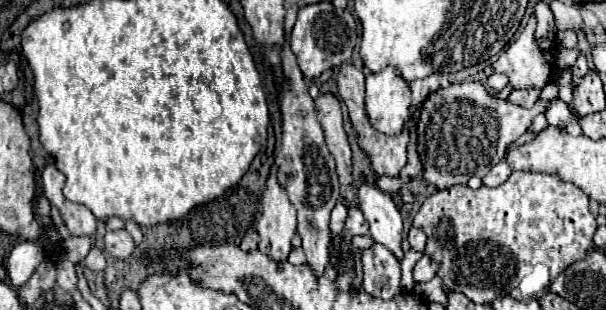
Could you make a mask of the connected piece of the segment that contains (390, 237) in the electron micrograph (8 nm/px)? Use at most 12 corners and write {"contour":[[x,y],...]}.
{"contour":[[363,179],[359,209],[373,239],[403,259],[393,197]]}

